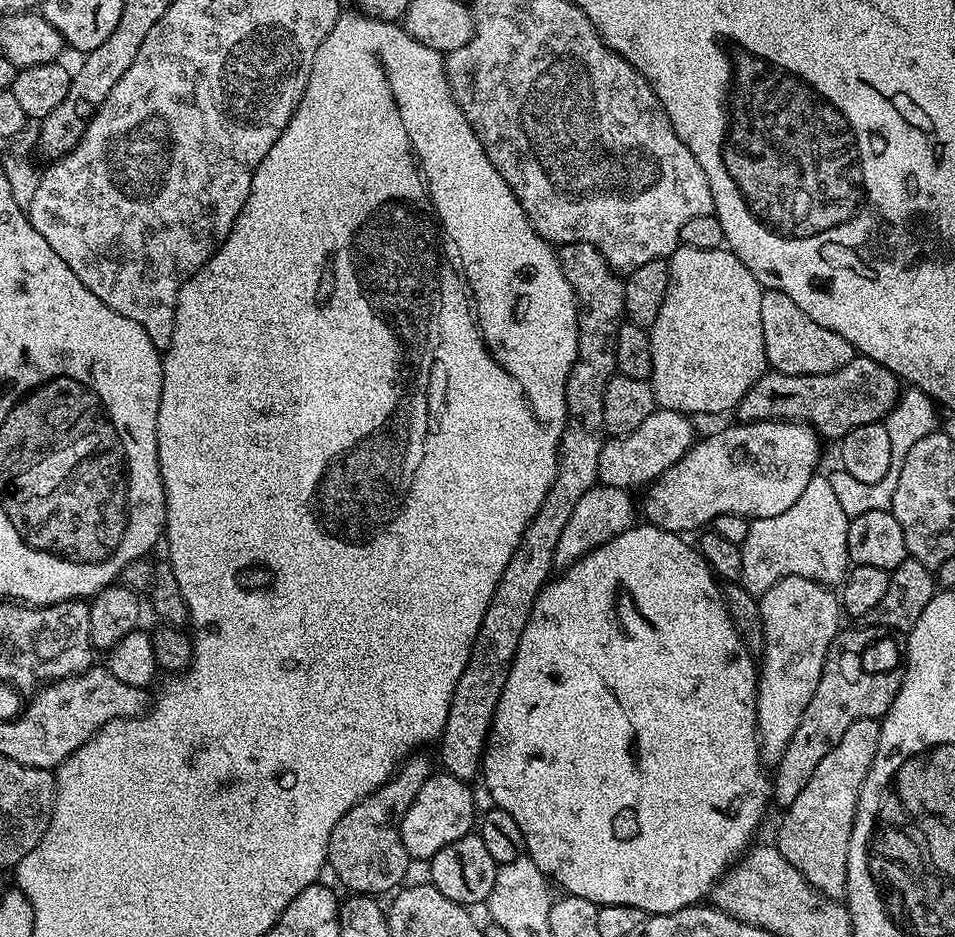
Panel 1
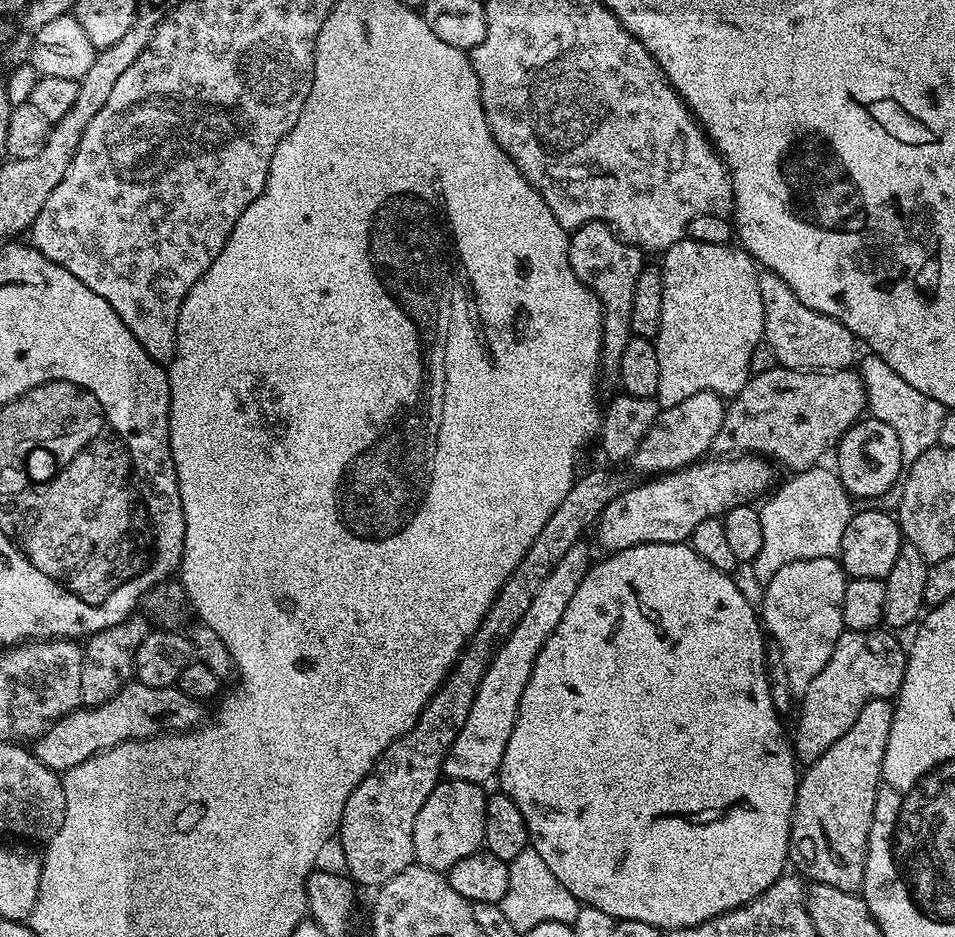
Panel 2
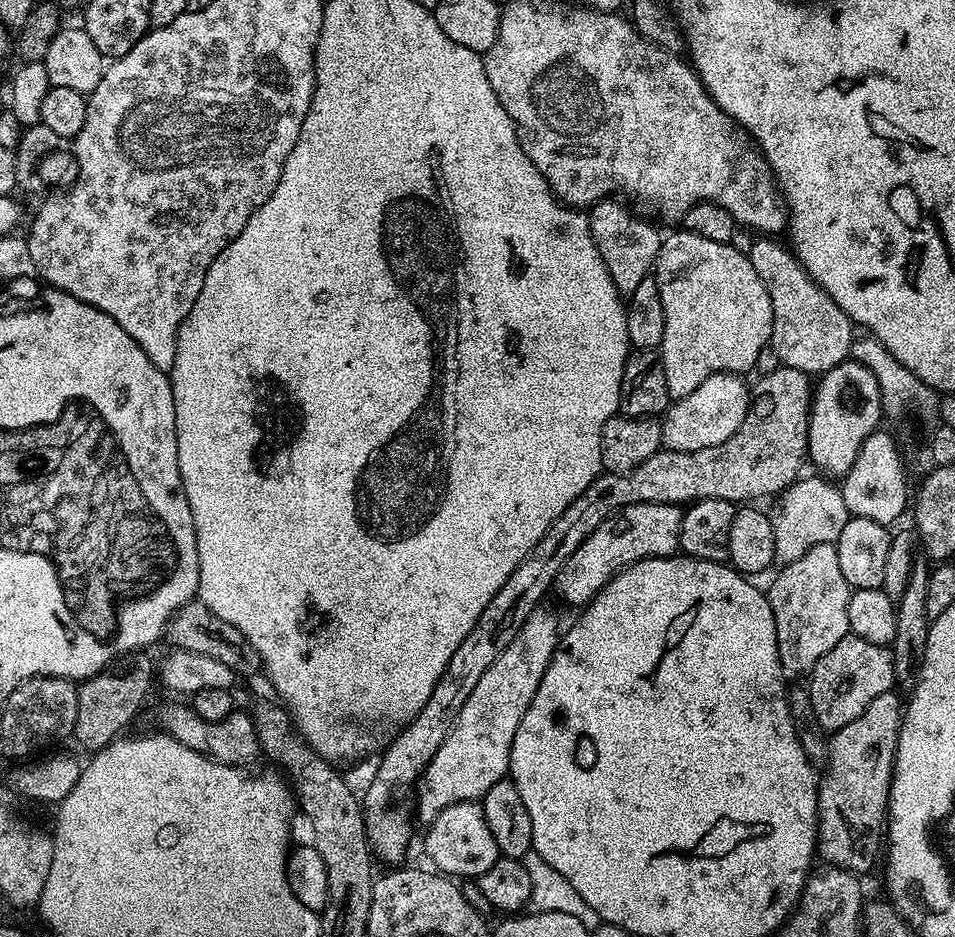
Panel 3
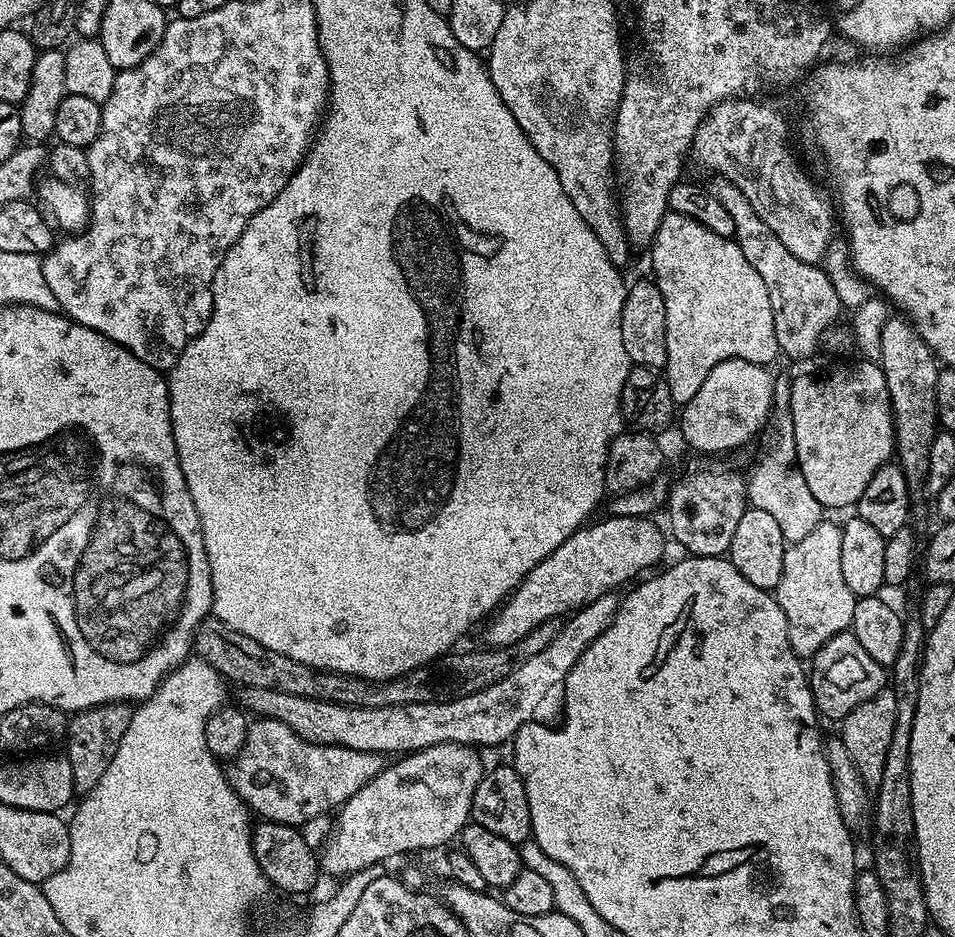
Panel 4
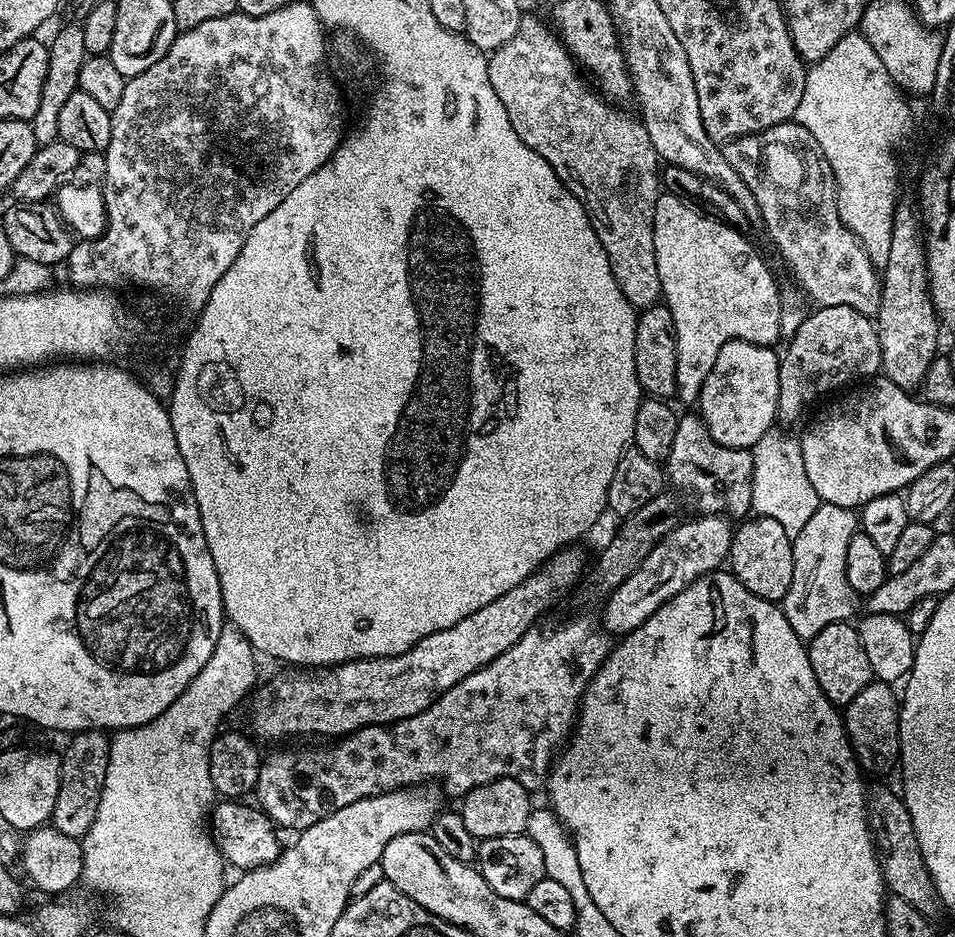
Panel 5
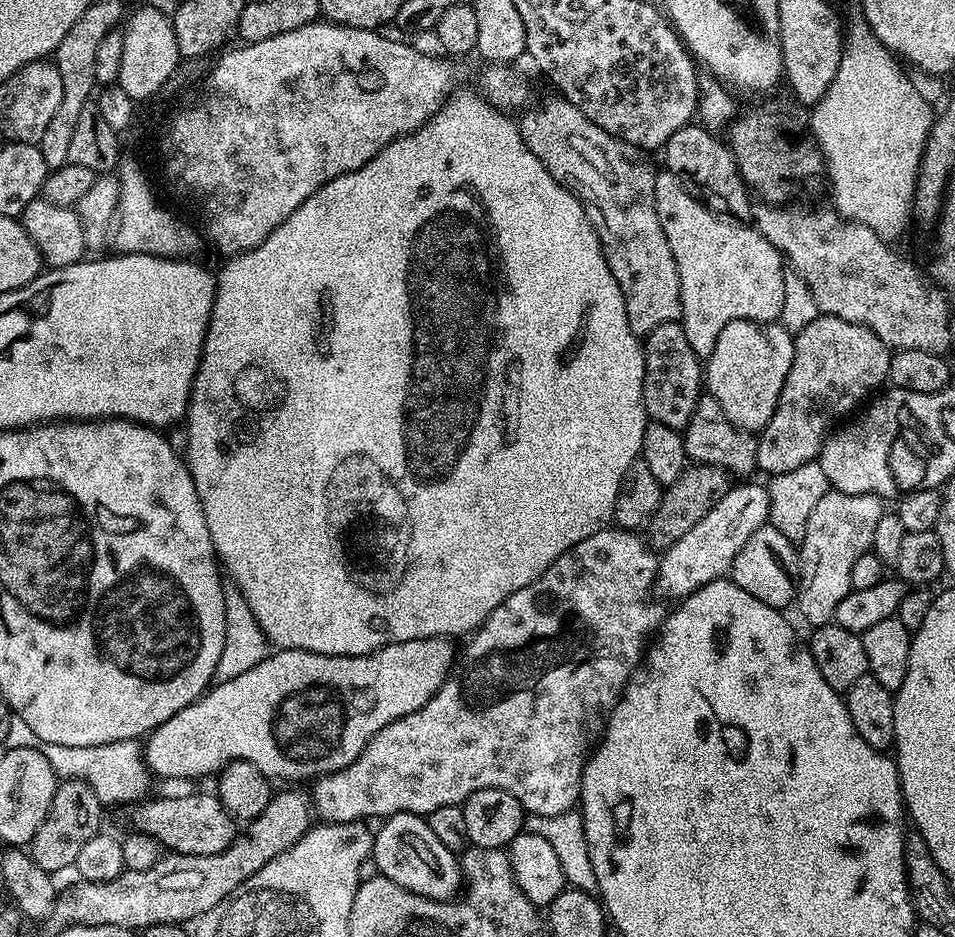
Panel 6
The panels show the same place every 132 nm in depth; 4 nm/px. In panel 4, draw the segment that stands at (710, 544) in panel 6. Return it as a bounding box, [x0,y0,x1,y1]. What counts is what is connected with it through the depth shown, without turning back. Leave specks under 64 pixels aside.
[243,592,621,754]

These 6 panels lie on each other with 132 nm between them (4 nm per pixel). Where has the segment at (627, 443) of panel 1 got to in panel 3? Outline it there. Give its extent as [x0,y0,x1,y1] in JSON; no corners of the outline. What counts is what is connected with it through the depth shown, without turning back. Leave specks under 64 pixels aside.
[661,372,750,452]

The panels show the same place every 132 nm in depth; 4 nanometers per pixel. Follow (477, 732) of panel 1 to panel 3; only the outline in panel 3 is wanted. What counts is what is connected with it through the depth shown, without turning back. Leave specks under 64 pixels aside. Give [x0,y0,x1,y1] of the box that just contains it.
[587,198,662,294]

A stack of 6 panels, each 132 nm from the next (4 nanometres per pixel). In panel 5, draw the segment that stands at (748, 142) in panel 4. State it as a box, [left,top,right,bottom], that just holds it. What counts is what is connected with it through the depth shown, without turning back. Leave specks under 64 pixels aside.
[723,122,882,317]

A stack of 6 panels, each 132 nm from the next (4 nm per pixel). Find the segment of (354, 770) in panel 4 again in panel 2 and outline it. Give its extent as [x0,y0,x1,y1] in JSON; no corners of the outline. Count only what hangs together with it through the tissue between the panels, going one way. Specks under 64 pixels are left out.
[34,682,201,772]

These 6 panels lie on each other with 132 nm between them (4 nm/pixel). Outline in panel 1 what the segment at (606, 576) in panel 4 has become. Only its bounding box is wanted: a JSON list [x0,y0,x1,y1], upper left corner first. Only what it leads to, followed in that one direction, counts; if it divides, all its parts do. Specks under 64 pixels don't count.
[642,420,821,534]

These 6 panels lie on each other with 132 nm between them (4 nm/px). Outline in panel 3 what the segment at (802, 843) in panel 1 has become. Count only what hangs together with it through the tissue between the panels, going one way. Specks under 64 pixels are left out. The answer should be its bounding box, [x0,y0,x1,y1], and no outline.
[816,691,902,874]

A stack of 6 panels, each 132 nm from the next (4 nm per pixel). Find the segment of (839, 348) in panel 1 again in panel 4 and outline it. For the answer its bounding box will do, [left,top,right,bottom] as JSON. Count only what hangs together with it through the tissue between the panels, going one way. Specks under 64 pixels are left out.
[710,178,840,362]

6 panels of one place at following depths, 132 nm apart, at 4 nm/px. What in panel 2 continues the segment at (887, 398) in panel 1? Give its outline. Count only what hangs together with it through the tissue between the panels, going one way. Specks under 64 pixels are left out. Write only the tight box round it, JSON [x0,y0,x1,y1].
[711,366,866,473]

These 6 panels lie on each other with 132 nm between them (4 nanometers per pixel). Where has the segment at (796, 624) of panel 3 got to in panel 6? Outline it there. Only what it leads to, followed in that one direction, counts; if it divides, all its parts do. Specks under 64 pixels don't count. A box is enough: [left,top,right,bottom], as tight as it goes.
[795,490,885,626]

